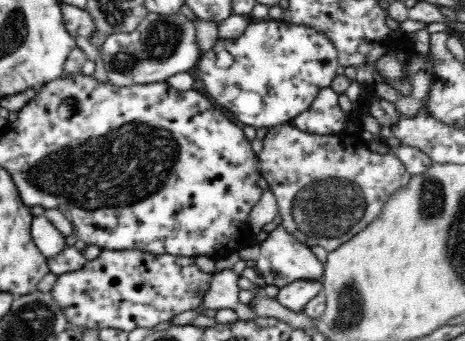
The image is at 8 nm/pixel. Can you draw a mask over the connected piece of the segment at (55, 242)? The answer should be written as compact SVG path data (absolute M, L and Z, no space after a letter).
M44 215L33 217L30 230L34 244L47 260L59 256L68 248L66 237Z

